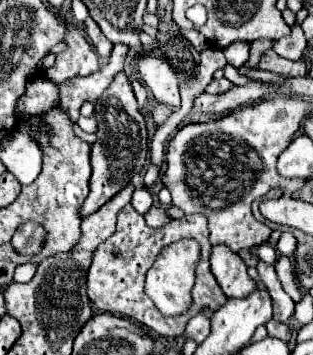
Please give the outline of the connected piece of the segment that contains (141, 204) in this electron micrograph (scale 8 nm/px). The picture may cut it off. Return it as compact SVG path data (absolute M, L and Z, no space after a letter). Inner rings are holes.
M138 188L138 190L134 190L130 204L134 206L136 212L144 214L152 206L152 196L150 196L150 192L146 188Z

